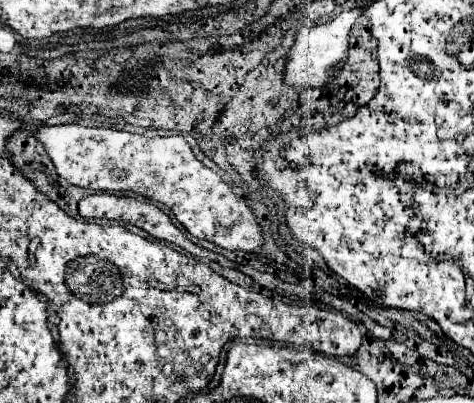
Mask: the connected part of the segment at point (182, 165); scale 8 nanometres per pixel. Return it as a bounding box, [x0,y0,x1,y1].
[35,125,265,253]

